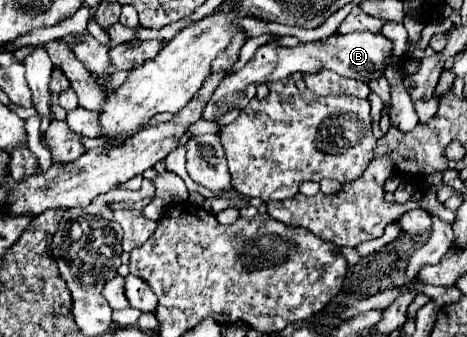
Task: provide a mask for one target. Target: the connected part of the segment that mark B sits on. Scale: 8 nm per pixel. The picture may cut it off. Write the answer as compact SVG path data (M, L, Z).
M352 32L352 34L334 34L330 38L318 40L318 42L308 42L300 44L294 48L286 48L278 42L270 42L266 46L260 46L252 60L228 74L216 92L212 94L206 110L204 110L204 120L214 120L220 126L226 126L234 122L234 118L240 114L240 110L256 96L256 86L262 82L274 82L292 76L294 72L302 74L318 74L320 70L334 70L336 74L344 78L354 78L360 82L370 82L372 78L380 78L384 74L384 60L392 54L392 42L384 38L382 34L372 34L372 32Z

